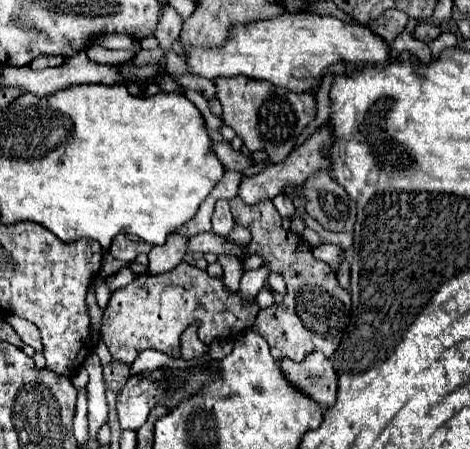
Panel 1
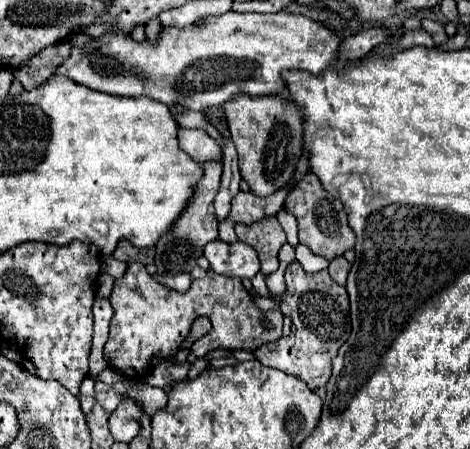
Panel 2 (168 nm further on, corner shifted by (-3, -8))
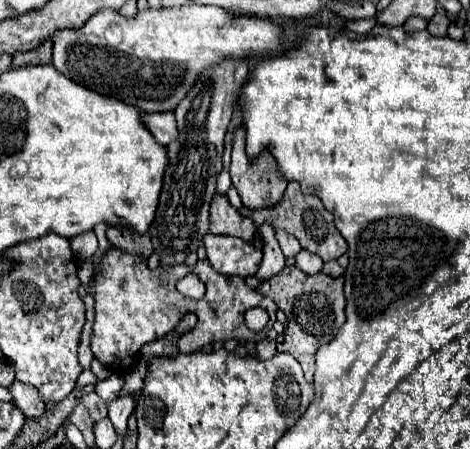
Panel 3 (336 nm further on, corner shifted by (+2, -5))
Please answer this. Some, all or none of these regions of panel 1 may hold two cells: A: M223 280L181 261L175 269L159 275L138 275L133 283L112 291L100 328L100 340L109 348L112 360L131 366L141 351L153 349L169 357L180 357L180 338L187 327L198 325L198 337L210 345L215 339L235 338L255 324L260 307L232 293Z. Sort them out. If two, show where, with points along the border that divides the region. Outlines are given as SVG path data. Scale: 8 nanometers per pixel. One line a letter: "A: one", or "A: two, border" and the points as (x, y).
A: one

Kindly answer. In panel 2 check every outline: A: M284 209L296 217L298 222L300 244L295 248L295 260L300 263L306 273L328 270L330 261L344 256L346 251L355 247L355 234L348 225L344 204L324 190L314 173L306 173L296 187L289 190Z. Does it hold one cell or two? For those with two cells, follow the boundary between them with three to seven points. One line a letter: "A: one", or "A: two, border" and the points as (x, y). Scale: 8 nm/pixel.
A: two, border (300, 244), (303, 244), (312, 252), (324, 256), (329, 261)

